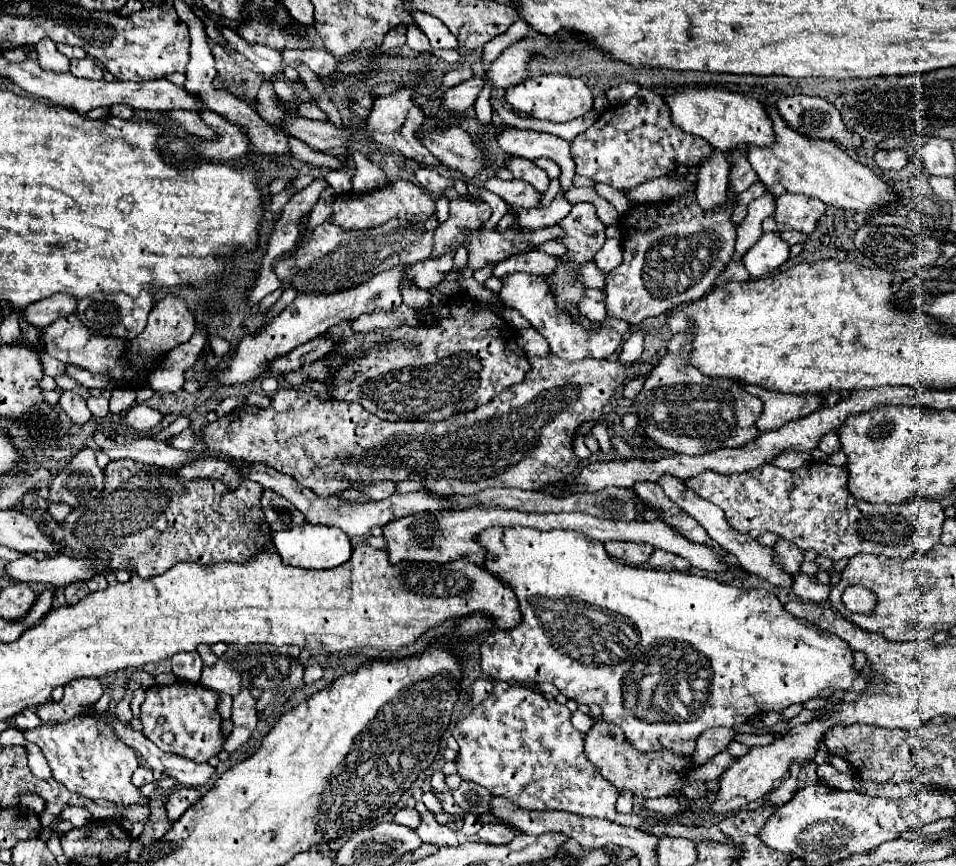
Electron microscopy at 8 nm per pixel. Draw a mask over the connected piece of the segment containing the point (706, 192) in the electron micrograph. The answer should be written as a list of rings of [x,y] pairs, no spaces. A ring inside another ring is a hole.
[[[712,149],[712,155],[696,167],[696,199],[704,211],[712,211],[714,207],[726,203],[728,173],[730,163],[726,159],[726,153],[716,149]]]

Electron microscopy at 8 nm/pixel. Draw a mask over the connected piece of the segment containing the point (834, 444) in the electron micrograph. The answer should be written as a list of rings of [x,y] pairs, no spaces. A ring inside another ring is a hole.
[[[830,431],[830,433],[826,433],[826,435],[820,439],[820,443],[818,443],[818,449],[820,449],[822,453],[830,455],[832,451],[836,451],[836,449],[838,449],[838,445],[840,445],[838,433]]]

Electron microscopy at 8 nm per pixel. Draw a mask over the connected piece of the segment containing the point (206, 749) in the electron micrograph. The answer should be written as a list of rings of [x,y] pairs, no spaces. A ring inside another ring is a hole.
[[[178,681],[174,685],[152,685],[152,687],[148,687],[146,701],[140,707],[140,721],[144,725],[142,731],[162,751],[192,759],[196,763],[206,763],[210,757],[214,757],[222,751],[222,745],[228,739],[228,735],[222,735],[222,723],[224,721],[218,715],[216,705],[218,705],[216,693],[212,689],[200,685],[200,683]],[[160,717],[164,719],[162,725],[158,725]],[[164,731],[170,731],[174,735],[172,745],[162,741]]]

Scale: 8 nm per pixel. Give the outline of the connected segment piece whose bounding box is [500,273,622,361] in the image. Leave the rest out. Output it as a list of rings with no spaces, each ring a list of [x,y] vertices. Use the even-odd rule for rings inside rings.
[[[526,273],[506,275],[504,277],[504,287],[500,291],[500,297],[502,297],[502,303],[506,307],[518,309],[532,323],[532,327],[548,341],[550,351],[554,355],[558,355],[560,359],[564,359],[564,361],[578,361],[578,359],[586,359],[586,357],[608,359],[612,353],[616,353],[616,349],[622,343],[622,335],[616,333],[614,329],[604,327],[598,333],[586,333],[578,325],[574,325],[568,317],[558,313],[556,303],[554,303],[554,295],[550,291],[550,285],[544,283],[542,277],[526,275]]]

